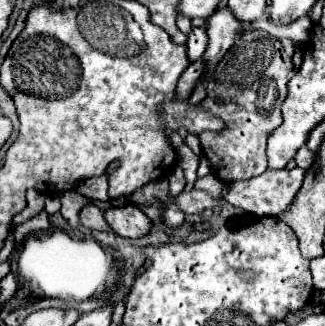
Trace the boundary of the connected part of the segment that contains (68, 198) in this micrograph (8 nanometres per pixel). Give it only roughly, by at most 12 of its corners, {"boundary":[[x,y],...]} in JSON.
{"boundary":[[74,192],[60,196],[60,214],[70,226],[78,226],[78,212],[86,198]]}

